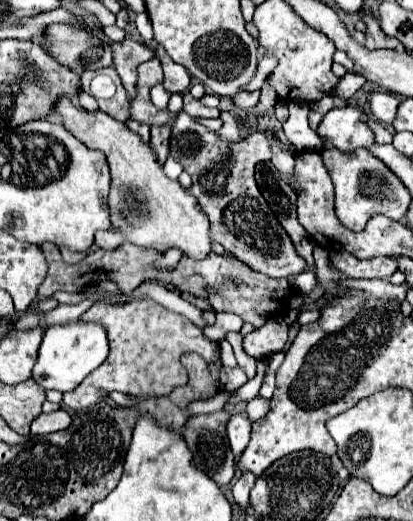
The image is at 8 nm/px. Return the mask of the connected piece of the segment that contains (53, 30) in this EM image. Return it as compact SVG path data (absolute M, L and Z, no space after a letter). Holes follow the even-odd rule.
M49 25L43 33L43 47L59 65L79 75L87 69L97 71L113 65L111 51L101 39L69 25ZM93 45L103 47L103 53L93 53Z

